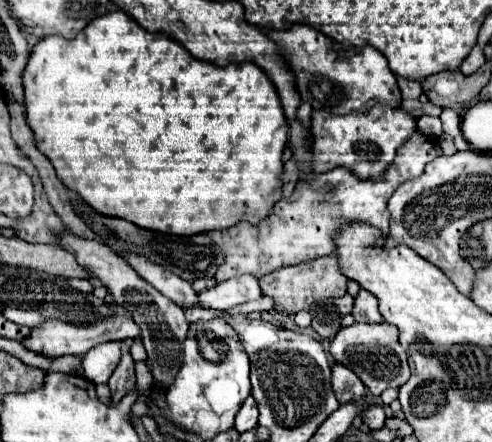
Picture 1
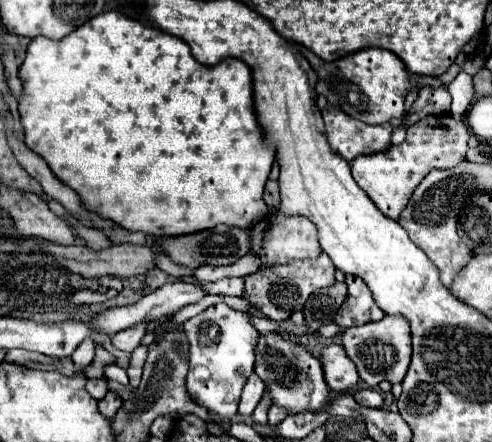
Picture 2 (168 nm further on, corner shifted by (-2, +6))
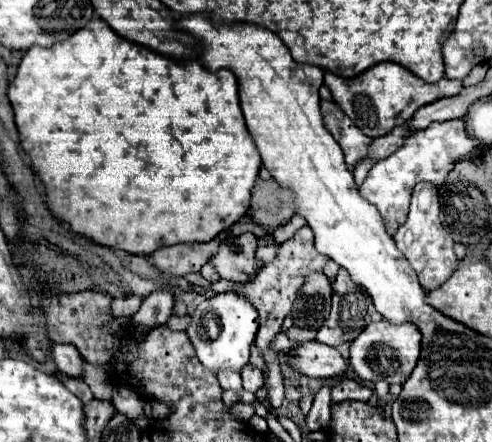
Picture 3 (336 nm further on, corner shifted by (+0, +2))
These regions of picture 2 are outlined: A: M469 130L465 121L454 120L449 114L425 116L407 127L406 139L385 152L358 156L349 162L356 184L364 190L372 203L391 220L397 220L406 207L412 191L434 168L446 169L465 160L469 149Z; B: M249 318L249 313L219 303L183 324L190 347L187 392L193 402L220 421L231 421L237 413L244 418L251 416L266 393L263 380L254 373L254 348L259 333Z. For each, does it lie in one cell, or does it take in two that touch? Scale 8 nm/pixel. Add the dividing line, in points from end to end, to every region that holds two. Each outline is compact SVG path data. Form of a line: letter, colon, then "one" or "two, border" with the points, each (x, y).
A: one
B: two, border (253, 373), (243, 385), (237, 412)

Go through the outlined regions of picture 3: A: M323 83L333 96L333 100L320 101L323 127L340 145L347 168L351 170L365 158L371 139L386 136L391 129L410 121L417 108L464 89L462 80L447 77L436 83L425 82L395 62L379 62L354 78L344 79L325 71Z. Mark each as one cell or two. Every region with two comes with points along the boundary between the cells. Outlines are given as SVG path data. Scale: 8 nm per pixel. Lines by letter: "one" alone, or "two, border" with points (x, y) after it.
A: two, border (332, 101), (364, 134), (371, 138)

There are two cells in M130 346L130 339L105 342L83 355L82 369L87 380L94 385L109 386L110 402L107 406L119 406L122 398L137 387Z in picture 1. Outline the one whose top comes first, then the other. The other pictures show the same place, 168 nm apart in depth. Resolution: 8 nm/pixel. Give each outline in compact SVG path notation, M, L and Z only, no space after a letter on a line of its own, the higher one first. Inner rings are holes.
M130 339L122 340L122 359L120 363L114 369L112 377L108 379L107 386L110 390L110 402L107 406L116 407L119 406L122 398L132 392L136 387L135 361L130 354Z
M121 341L105 342L89 350L82 358L82 369L87 380L94 385L107 384L122 354Z

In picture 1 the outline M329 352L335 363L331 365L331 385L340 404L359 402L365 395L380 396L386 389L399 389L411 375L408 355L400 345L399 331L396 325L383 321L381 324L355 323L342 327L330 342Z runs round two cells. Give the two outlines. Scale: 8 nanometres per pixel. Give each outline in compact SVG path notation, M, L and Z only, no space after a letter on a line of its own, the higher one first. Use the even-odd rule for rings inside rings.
M383 321L381 324L355 323L342 327L330 342L329 352L335 362L352 370L372 396L380 396L386 389L399 389L411 375L408 355L400 345L396 325Z
M338 362L331 365L331 385L340 404L359 402L367 395L367 389L362 380L348 367Z

